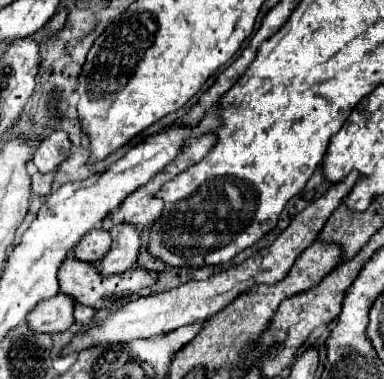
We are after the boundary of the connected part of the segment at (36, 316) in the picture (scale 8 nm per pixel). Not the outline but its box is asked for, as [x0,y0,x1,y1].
[26,292,76,334]

